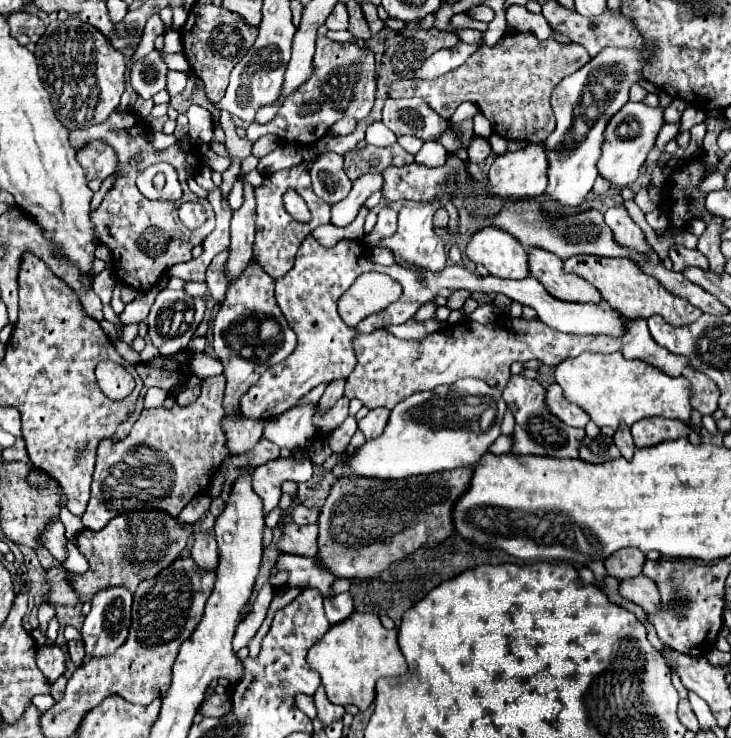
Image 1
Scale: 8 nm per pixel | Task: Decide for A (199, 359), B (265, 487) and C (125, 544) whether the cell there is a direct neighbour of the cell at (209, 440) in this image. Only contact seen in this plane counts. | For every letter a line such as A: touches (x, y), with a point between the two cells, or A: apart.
A: touches (212, 376)
B: apart
C: touches (130, 511)

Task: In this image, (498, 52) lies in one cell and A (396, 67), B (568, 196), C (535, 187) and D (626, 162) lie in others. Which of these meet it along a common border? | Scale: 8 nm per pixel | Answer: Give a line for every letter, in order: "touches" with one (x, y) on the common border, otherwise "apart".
A: touches (398, 81)
B: touches (551, 94)
C: touches (535, 141)
D: apart

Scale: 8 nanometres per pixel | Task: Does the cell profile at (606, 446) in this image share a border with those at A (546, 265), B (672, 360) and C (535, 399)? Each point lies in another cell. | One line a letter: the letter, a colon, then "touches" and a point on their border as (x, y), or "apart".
A: apart
B: apart
C: touches (579, 446)

